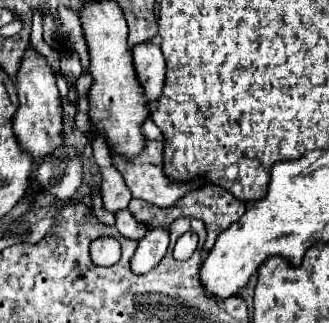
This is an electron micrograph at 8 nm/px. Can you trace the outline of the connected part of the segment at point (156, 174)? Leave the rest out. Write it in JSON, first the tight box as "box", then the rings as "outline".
{"box":[113,119,205,207],"outline":[[[147,119],[143,123],[143,133],[147,137],[147,145],[145,145],[145,149],[133,161],[125,161],[121,157],[113,157],[113,163],[123,173],[125,183],[131,189],[133,197],[149,201],[149,203],[159,205],[159,207],[171,207],[181,195],[185,195],[185,193],[189,193],[189,191],[193,191],[193,189],[197,189],[197,187],[201,187],[205,183],[205,179],[193,179],[193,183],[173,183],[173,179],[165,179],[165,171],[161,171],[165,139],[163,139],[161,131],[157,129],[157,125],[151,119]]]}

